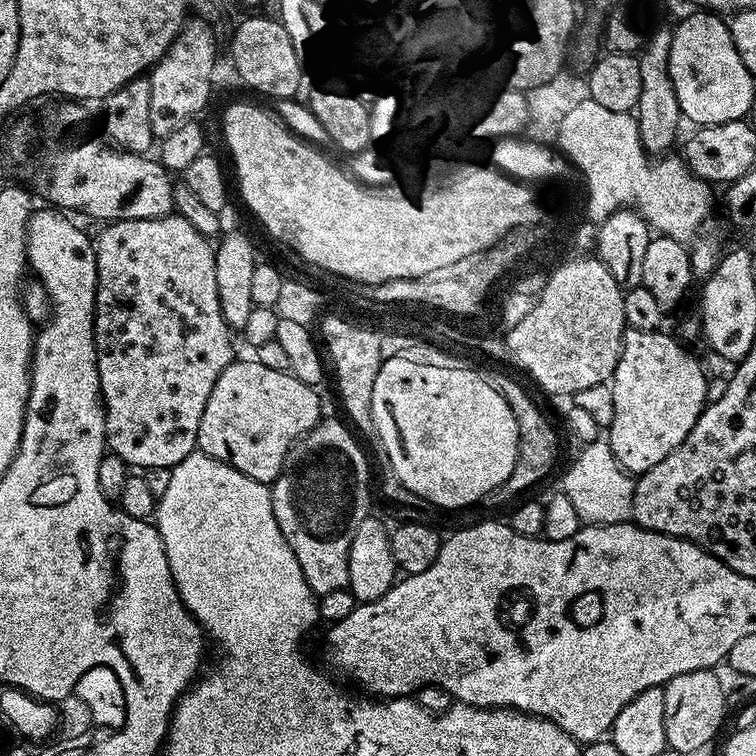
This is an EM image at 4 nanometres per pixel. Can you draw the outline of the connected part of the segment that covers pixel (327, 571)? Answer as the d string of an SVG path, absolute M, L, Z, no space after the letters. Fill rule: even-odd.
M321 419L295 441L278 478L272 481L272 505L278 530L294 550L298 566L318 598L344 592L350 578L350 546L362 521L369 519L372 492L368 489L368 460L343 419Z

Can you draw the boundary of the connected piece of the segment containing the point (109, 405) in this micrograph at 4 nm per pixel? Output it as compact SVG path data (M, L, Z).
M175 214L145 220L114 220L105 223L101 228L104 229L101 230L100 237L97 235L94 240L96 250L96 361L98 362L100 394L104 405L106 448L111 455L122 458L125 464L136 470L173 469L191 452L197 451L198 426L202 422L202 410L206 410L210 390L214 390L214 382L218 382L222 370L226 370L226 366L230 366L234 359L234 353L232 353L234 332L229 328L222 314L222 306L218 302L218 282L214 278L214 262L216 261L214 244L209 237L194 230L194 226L186 222L186 218Z

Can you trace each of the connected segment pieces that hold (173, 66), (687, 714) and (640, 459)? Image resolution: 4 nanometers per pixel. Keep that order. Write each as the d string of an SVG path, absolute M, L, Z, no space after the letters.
M192 18L185 23L166 50L164 56L150 69L150 122L152 135L163 138L178 125L199 117L214 92L211 70L218 61L216 40L212 37L213 25L206 20Z
M710 668L678 674L663 685L666 698L666 742L671 751L696 752L704 748L720 732L724 724L726 688Z
M664 330L625 331L610 387L614 394L614 422L606 430L606 439L614 458L629 474L658 466L690 434L710 400L703 366Z

